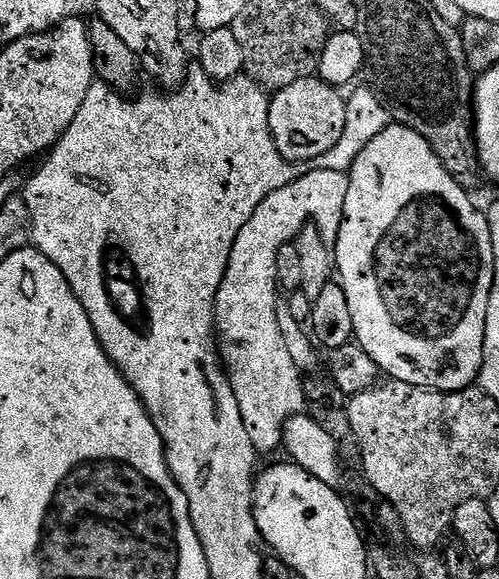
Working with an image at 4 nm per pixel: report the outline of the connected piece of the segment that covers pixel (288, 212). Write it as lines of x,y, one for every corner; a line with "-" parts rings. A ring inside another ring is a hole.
310,168
302,178
296,178
291,184
265,197
263,204
255,208
251,220
243,224
229,253
227,272
223,276
223,284
219,288
213,309
215,337
219,343
219,353
225,372
235,392
235,400
239,400
243,424
247,424
247,436
251,436
251,444
261,456
271,453
272,450
282,449
285,422
302,413
307,406
302,371
297,369
295,360
291,360
291,352
287,352
287,344
283,341
283,332
279,332
279,287
275,272
275,256
279,256
279,248
290,245
300,231
312,222
316,223
326,240
336,239
343,224
343,204
347,204
348,187
348,173

